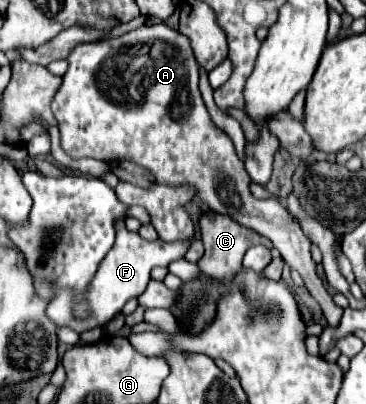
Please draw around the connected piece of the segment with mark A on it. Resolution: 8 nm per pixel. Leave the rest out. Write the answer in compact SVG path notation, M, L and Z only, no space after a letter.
M165 24L139 26L113 40L79 44L67 60L69 70L63 76L61 88L53 96L51 110L61 132L61 146L71 158L95 158L105 162L131 160L147 168L157 184L189 184L191 188L195 188L199 200L207 204L213 212L229 214L231 218L237 218L237 222L241 222L243 226L269 238L283 260L301 274L307 290L321 304L327 322L339 322L343 308L335 306L331 294L317 274L317 264L311 258L309 238L303 234L301 226L289 218L287 210L277 200L253 198L253 194L249 192L249 174L245 174L245 166L239 160L231 138L227 136L227 132L213 124L199 94L199 64L193 56L189 38Z

